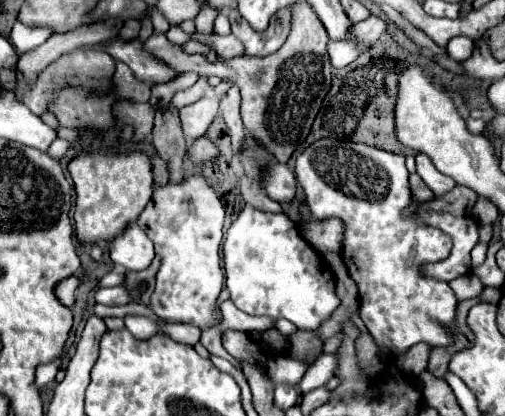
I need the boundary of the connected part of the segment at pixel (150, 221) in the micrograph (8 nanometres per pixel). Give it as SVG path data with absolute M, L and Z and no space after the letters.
M202 175L184 177L180 183L168 181L166 185L154 185L154 195L140 213L138 225L154 241L156 255L160 257L156 291L150 299L152 311L160 319L192 323L200 329L214 325L212 309L224 283L218 257L224 205L214 189Z

